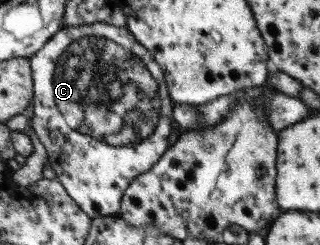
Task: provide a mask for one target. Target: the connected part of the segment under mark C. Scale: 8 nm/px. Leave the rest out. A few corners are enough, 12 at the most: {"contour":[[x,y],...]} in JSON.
{"contour":[[61,27],[28,61],[33,136],[90,219],[195,106],[125,27]]}

